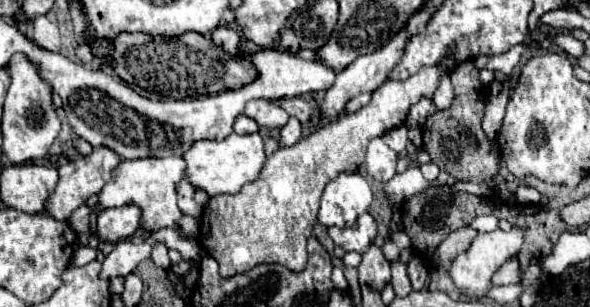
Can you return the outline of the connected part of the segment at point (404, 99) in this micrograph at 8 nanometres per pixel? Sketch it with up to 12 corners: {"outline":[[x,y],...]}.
{"outline":[[455,68],[385,82],[213,196],[199,242],[221,276],[301,272],[321,194]]}

